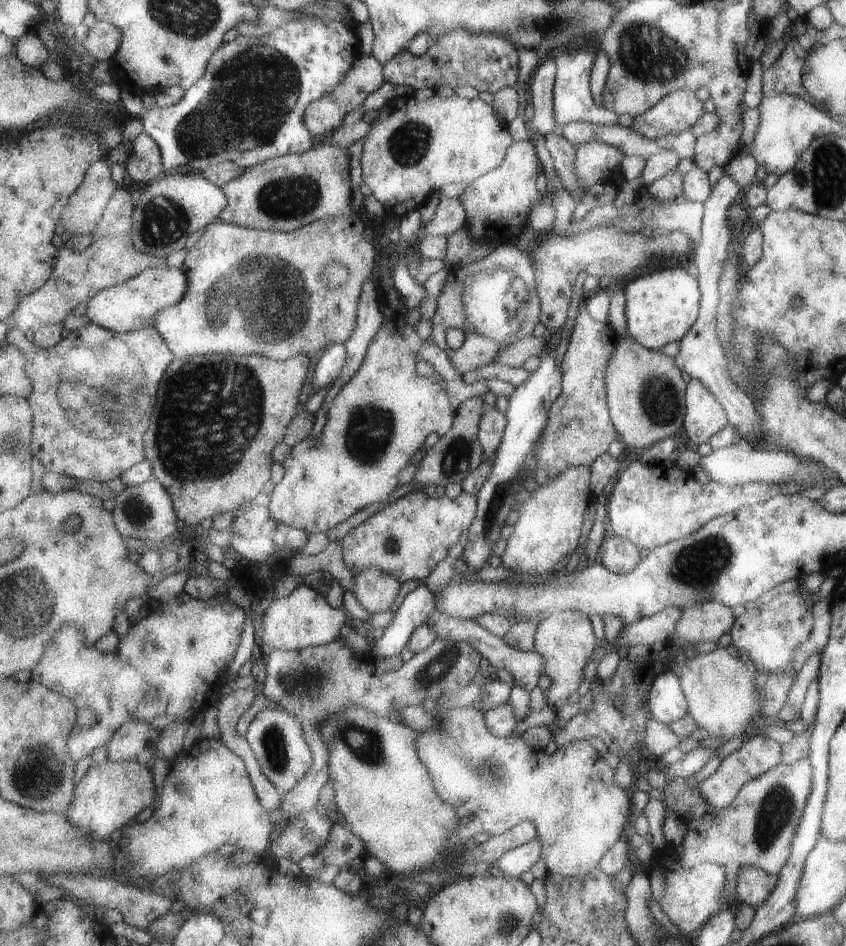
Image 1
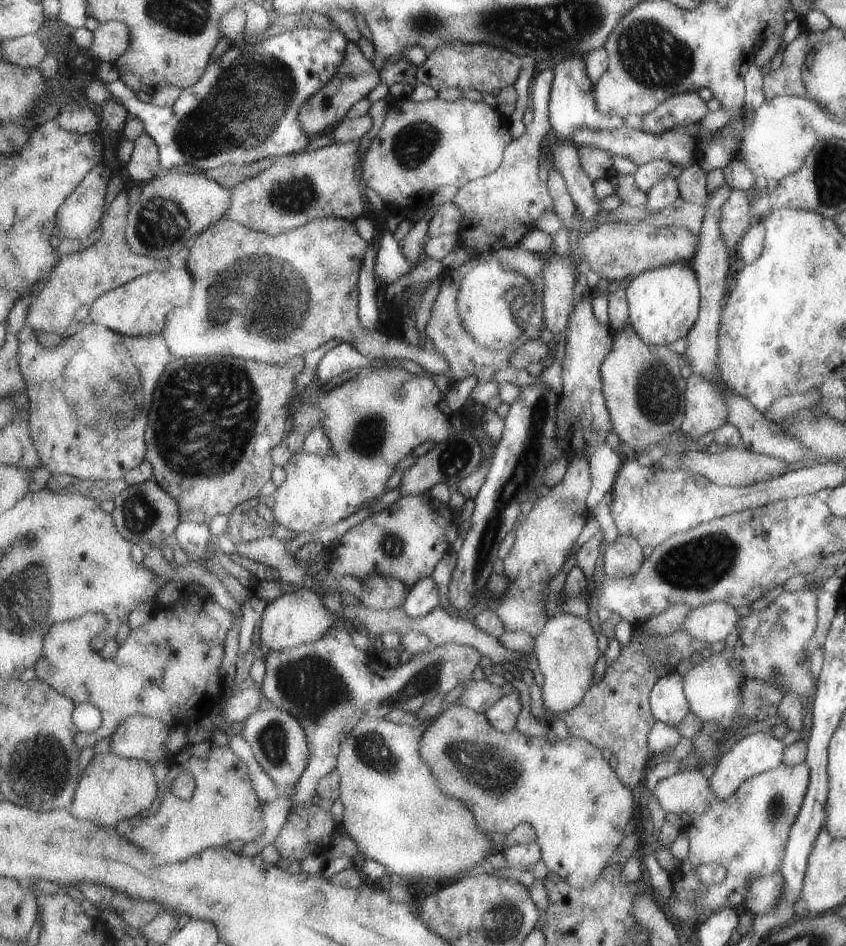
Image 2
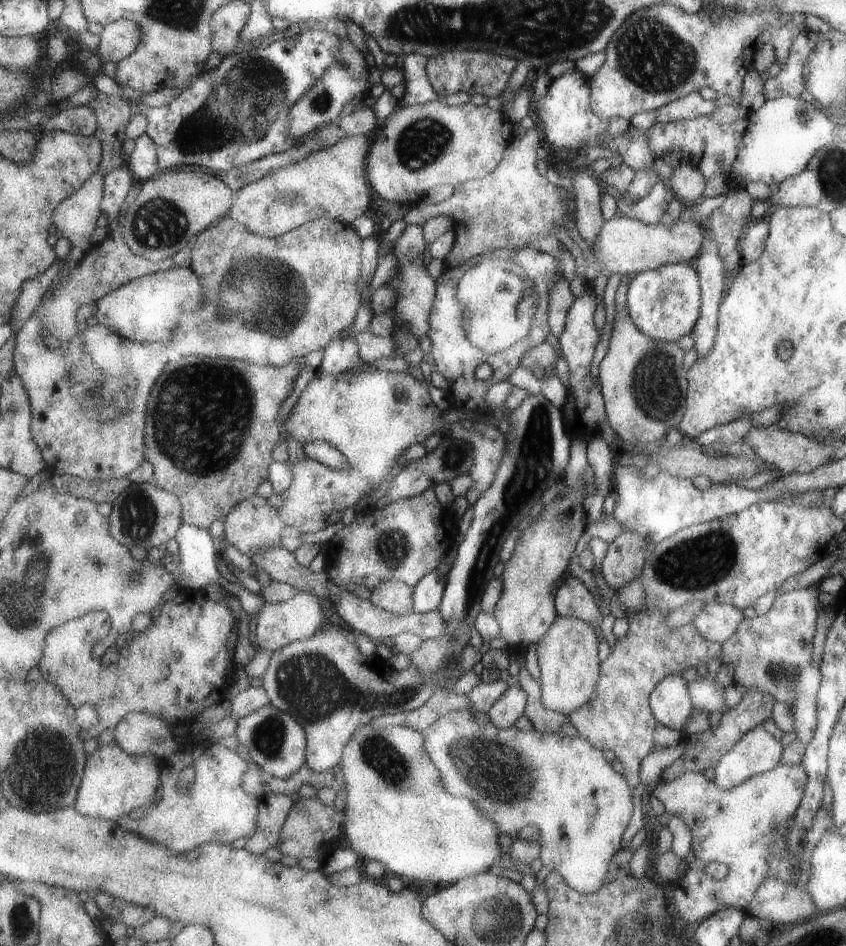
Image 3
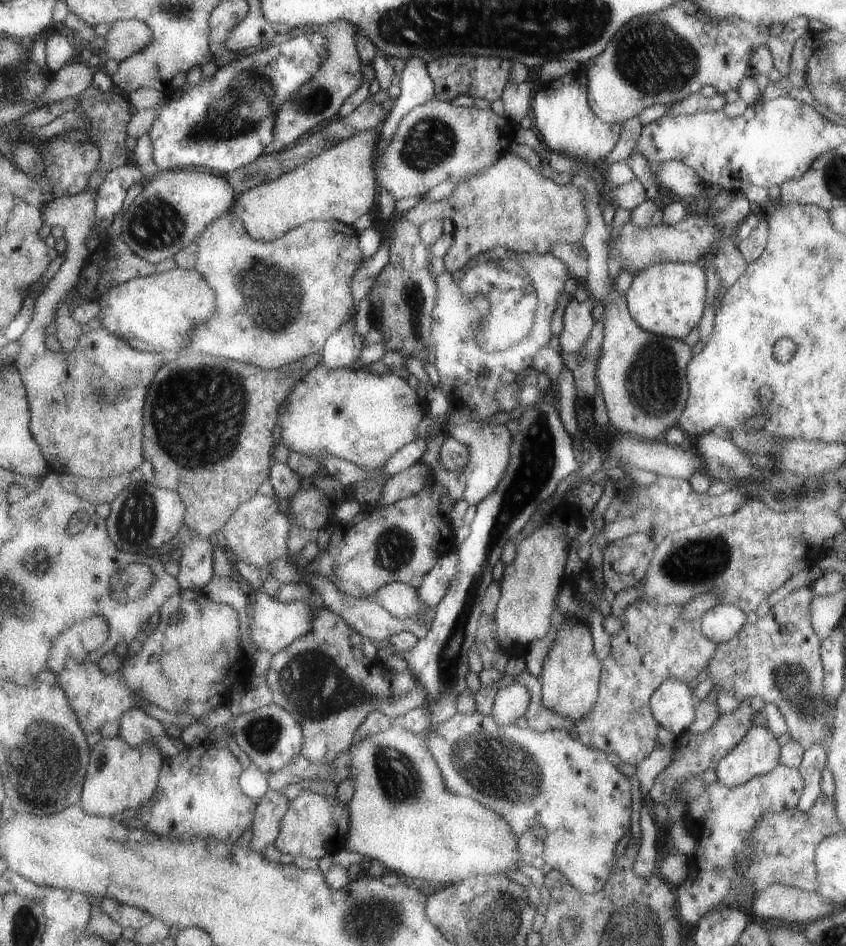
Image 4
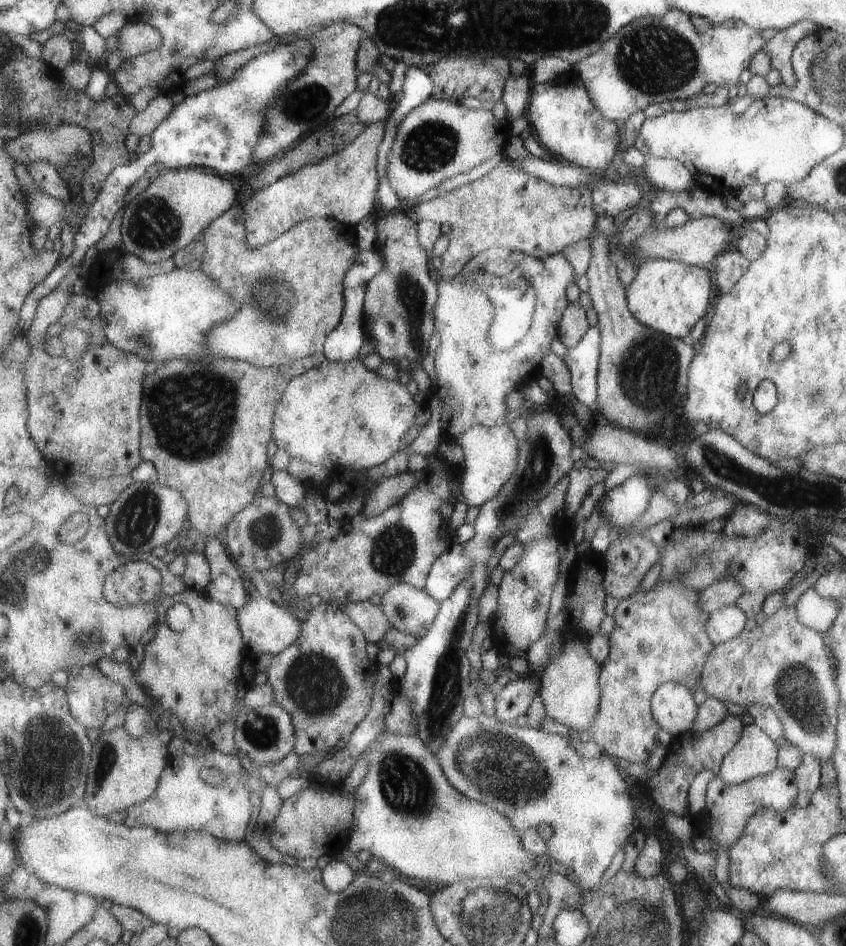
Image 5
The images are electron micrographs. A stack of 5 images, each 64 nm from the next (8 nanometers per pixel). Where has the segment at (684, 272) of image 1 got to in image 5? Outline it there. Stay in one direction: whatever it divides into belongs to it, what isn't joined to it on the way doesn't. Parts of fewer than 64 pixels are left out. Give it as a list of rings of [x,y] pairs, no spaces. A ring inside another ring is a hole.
[[[665,258],[647,260],[645,264],[641,264],[637,268],[633,282],[627,286],[627,306],[635,314],[635,318],[639,322],[643,322],[645,326],[649,326],[649,328],[653,328],[665,336],[673,336],[673,338],[681,338],[681,340],[685,340],[685,336],[691,334],[691,330],[699,322],[699,318],[707,314],[709,304],[711,304],[711,296],[713,296],[713,274],[711,274],[711,270],[707,270],[705,266],[693,266],[693,264],[665,260]]]

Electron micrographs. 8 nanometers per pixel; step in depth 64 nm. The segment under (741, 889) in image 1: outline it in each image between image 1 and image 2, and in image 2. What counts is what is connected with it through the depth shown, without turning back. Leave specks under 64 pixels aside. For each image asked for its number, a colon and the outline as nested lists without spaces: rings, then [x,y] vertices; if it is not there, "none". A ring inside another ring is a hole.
2: [[[779,872],[769,876],[755,876],[751,888],[747,890],[745,910],[755,914],[767,914],[767,910],[775,910],[775,902],[779,902],[783,894],[783,876]]]

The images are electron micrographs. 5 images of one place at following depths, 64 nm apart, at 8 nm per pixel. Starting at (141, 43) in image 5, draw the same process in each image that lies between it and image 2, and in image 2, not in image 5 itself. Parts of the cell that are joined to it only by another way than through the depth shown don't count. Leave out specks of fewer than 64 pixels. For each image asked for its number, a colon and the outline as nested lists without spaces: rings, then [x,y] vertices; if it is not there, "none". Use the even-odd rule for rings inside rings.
2: [[[105,22],[93,32],[91,42],[91,56],[97,62],[111,62],[115,64],[123,52],[129,48],[129,26],[121,22]]]
3: [[[131,20],[111,22],[103,26],[95,54],[101,58],[101,62],[119,64],[123,58],[137,52],[137,48],[141,46],[141,40],[143,40],[143,32],[139,24]]]
4: [[[119,20],[111,24],[111,30],[105,36],[105,56],[107,60],[125,62],[139,54],[147,44],[151,44],[151,28],[141,20]]]

